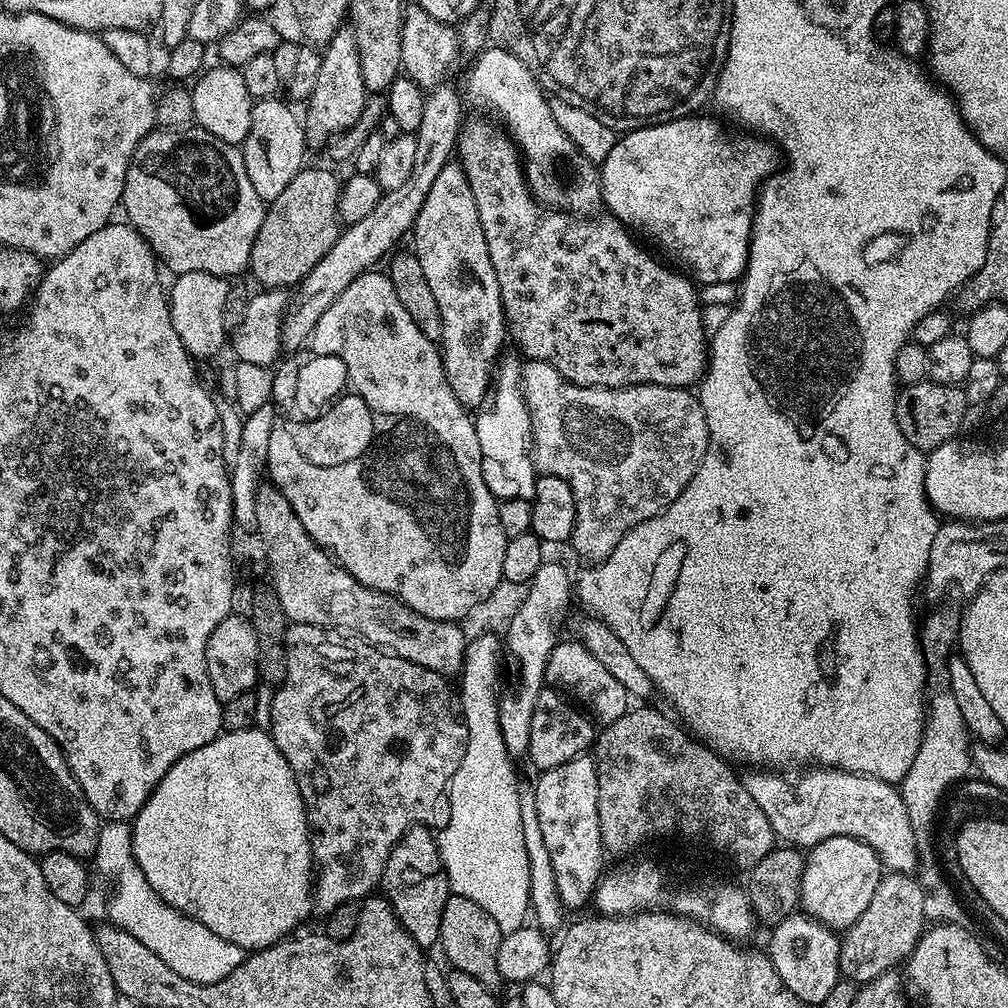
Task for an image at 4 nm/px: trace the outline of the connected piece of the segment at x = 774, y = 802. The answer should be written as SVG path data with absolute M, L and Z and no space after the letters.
M823 766L817 769L802 773L796 780L781 776L778 773L781 771L778 770L754 770L751 771L754 773L743 777L744 788L769 819L772 832L777 839L796 848L803 848L802 846L811 848L825 841L826 838L852 837L866 842L878 854L881 865L887 871L908 875L915 873L919 867L919 844L899 789L873 776Z

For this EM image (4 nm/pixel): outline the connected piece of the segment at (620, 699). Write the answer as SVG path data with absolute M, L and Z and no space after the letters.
M575 639L572 640L566 641L565 644L564 641L557 642L554 646L546 662L544 683L559 690L565 697L571 698L597 721L600 719L601 725L612 724L618 718L622 718L624 712L629 711L630 695L614 679L614 674L610 674L610 670L606 670L606 666L602 666L602 662L594 658L594 654L590 654L590 650L586 650L584 645Z

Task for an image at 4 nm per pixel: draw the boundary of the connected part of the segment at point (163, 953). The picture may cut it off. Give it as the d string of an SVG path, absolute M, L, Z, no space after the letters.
M109 820L101 823L94 853L95 860L97 870L112 883L112 897L108 900L107 919L116 927L134 934L134 938L138 938L138 942L142 942L142 946L146 946L146 950L154 950L154 954L158 954L158 958L162 958L162 962L166 962L166 966L170 966L170 970L174 970L174 974L182 974L182 978L190 978L190 982L209 984L226 978L230 974L230 970L237 968L244 960L245 949L218 938L218 934L214 934L214 930L206 930L206 926L202 926L202 922L182 914L176 908L171 908L152 889L150 882L146 882L146 874L142 874L132 853L132 826L129 821Z

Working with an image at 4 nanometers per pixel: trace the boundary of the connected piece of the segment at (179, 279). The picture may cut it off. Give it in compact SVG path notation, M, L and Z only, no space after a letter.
M182 272L170 284L170 295L167 297L168 309L174 322L174 330L178 330L178 338L182 338L182 346L186 346L189 356L216 356L220 347L226 344L226 328L224 332L224 311L228 308L228 284L223 276L215 276L209 272Z

